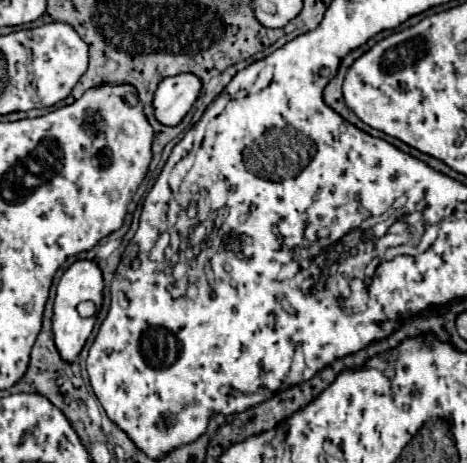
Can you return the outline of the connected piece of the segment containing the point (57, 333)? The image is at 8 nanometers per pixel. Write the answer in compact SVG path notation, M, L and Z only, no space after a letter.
M76 261L72 263L58 287L56 287L56 301L54 301L54 315L52 315L52 333L54 333L54 343L56 343L56 349L60 353L60 357L66 361L66 363L74 363L78 353L82 351L86 339L90 337L92 329L94 329L94 317L90 319L82 319L78 313L76 313L76 305L80 301L94 301L96 307L102 305L102 271L100 267L94 263L94 261Z

